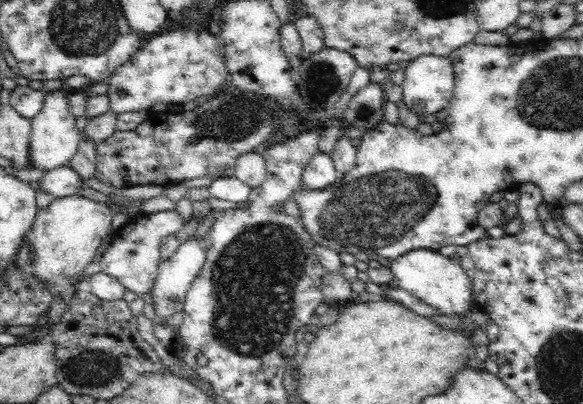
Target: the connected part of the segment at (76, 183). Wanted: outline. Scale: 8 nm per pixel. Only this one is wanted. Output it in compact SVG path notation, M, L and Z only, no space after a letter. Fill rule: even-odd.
M68 165L50 169L39 182L42 189L52 193L56 198L75 195L80 189L83 189L84 184L79 172L74 171L74 168Z

